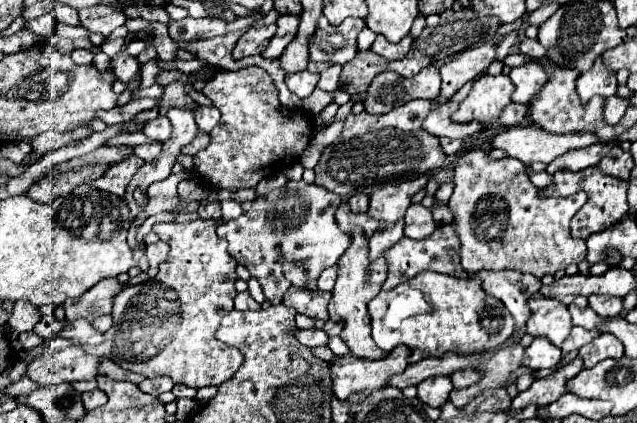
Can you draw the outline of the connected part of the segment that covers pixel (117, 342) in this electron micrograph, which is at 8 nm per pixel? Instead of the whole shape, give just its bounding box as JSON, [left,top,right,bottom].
[83,218,243,388]

